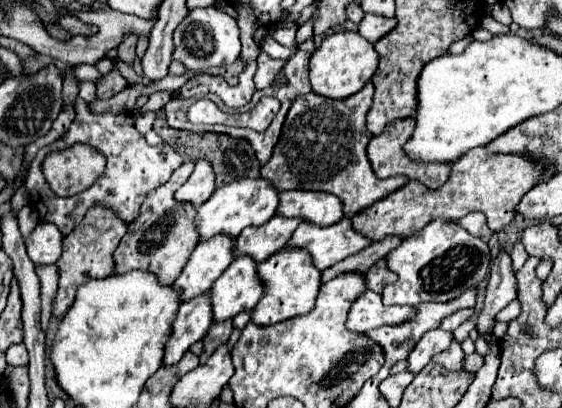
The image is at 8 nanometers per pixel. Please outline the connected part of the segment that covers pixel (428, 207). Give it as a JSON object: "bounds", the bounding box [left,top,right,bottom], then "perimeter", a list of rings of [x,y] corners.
{"bounds":[351,147,541,241],"perimeter":[[[475,147],[451,165],[449,179],[443,187],[429,191],[421,183],[409,181],[387,195],[387,199],[381,199],[353,215],[351,223],[355,231],[361,231],[361,235],[369,237],[371,241],[381,241],[389,235],[403,239],[415,231],[421,231],[437,217],[445,221],[459,221],[471,211],[481,211],[487,215],[487,225],[493,231],[499,231],[515,217],[515,207],[521,197],[541,181],[541,171],[541,165],[529,163],[529,159],[523,155],[491,155],[485,151],[485,147]]]}

